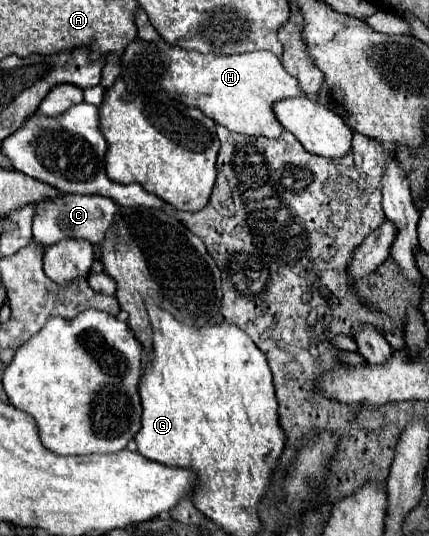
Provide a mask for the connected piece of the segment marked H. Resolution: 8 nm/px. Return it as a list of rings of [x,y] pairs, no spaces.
[[[140,39],[132,41],[120,57],[120,79],[126,83],[128,91],[168,91],[172,99],[180,99],[180,103],[200,109],[232,133],[262,137],[280,137],[284,131],[272,113],[272,103],[302,95],[298,81],[286,73],[274,53],[252,51],[240,55],[204,55],[180,45],[170,45],[164,39],[150,43]]]

